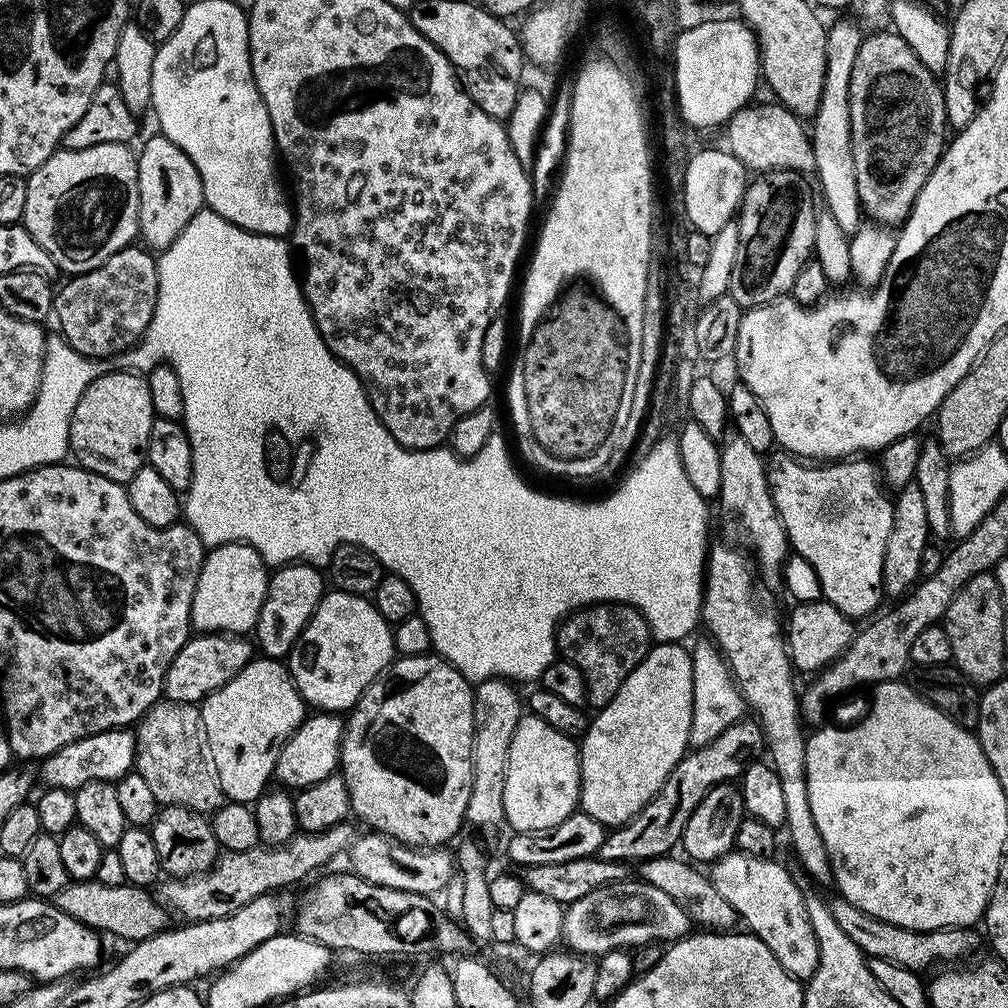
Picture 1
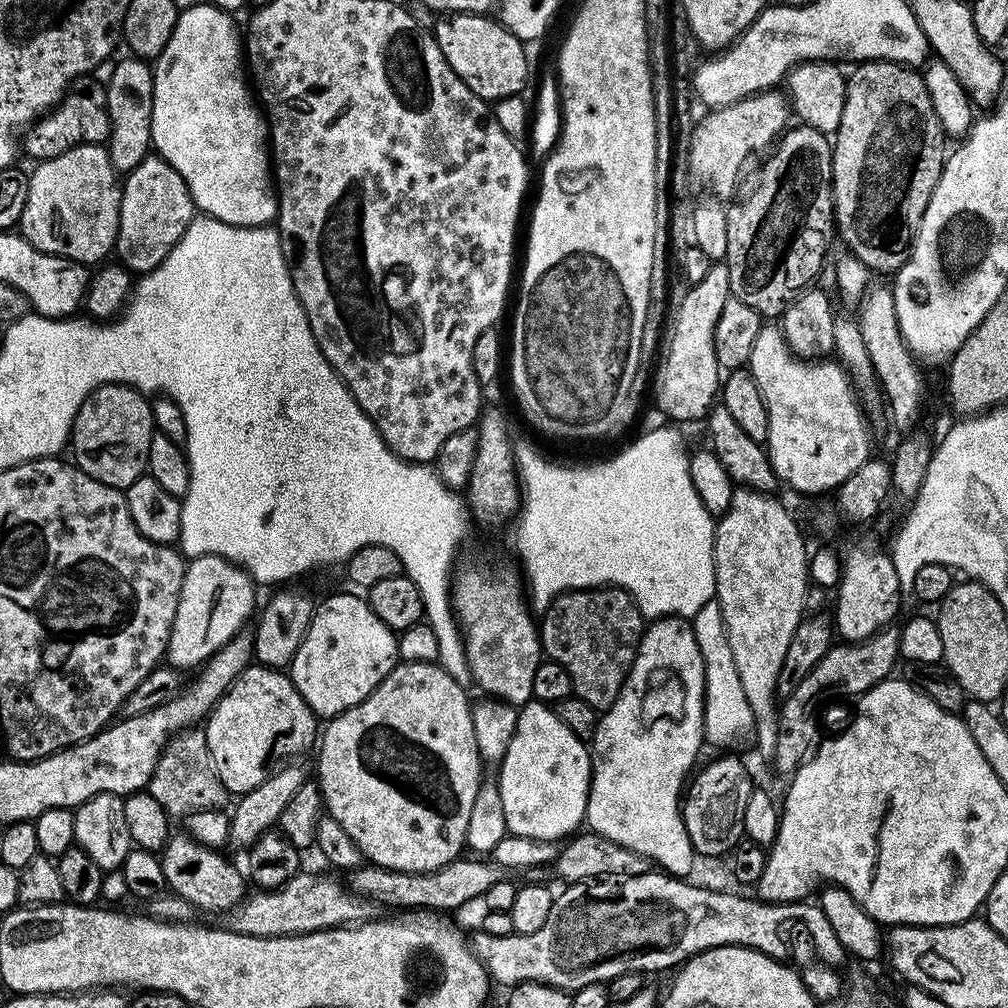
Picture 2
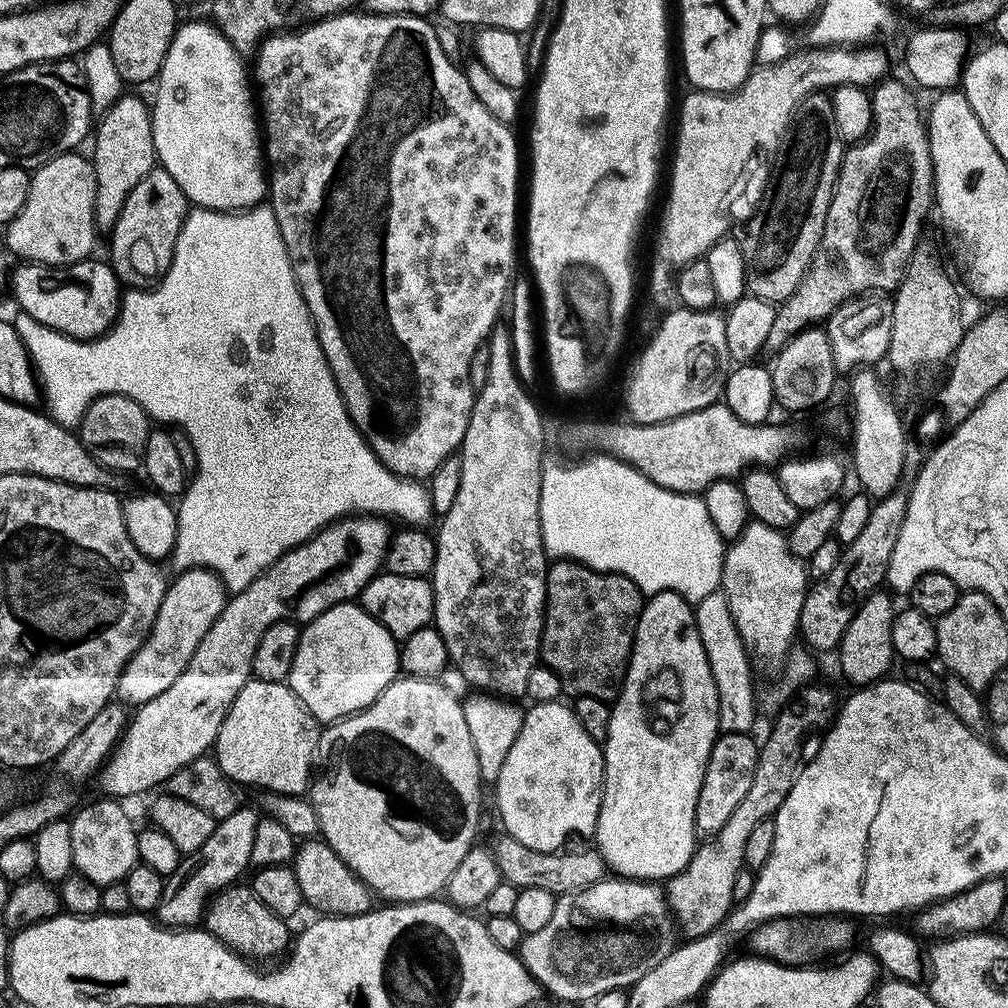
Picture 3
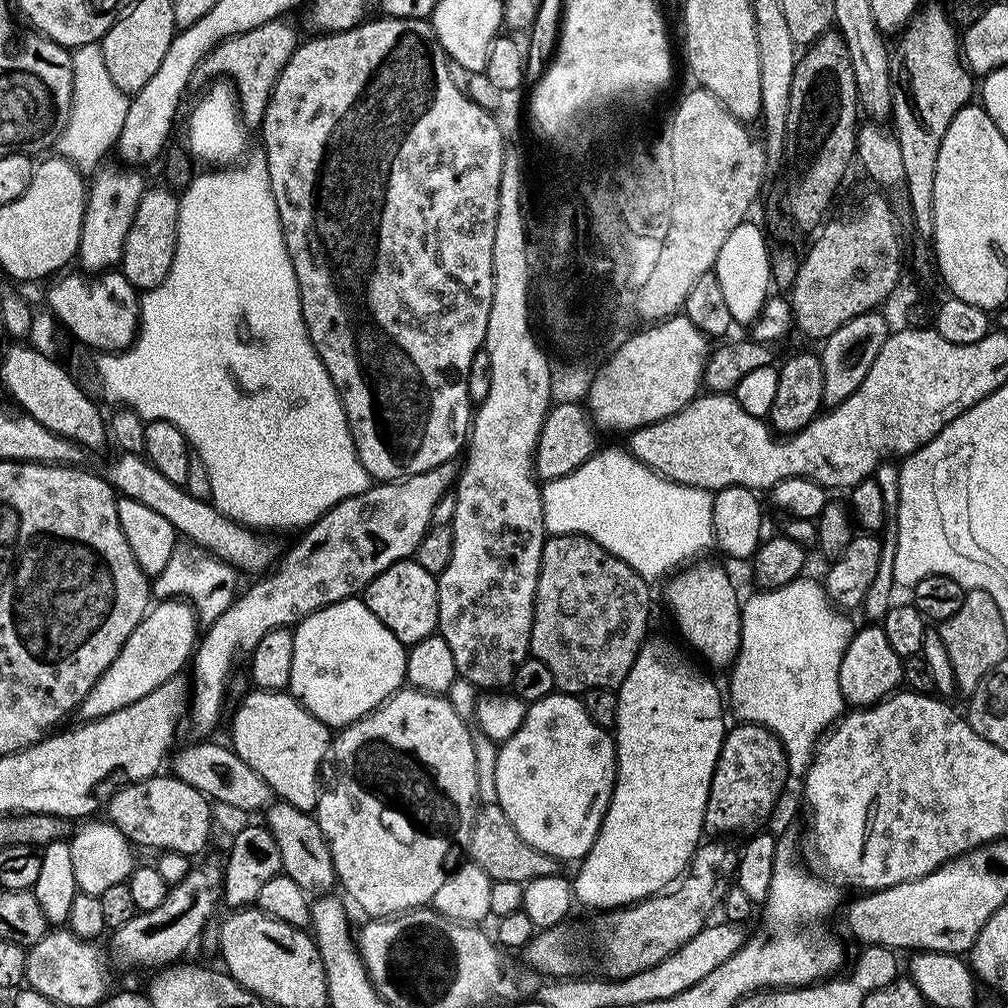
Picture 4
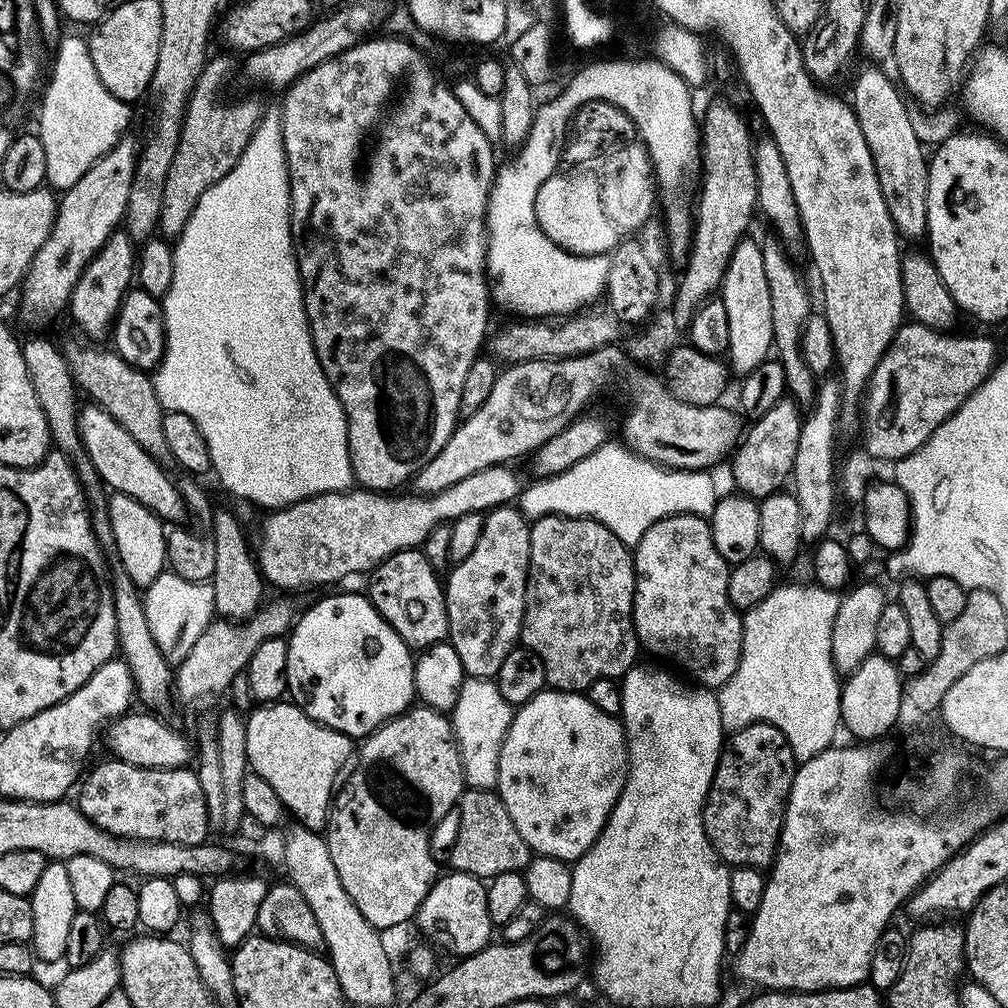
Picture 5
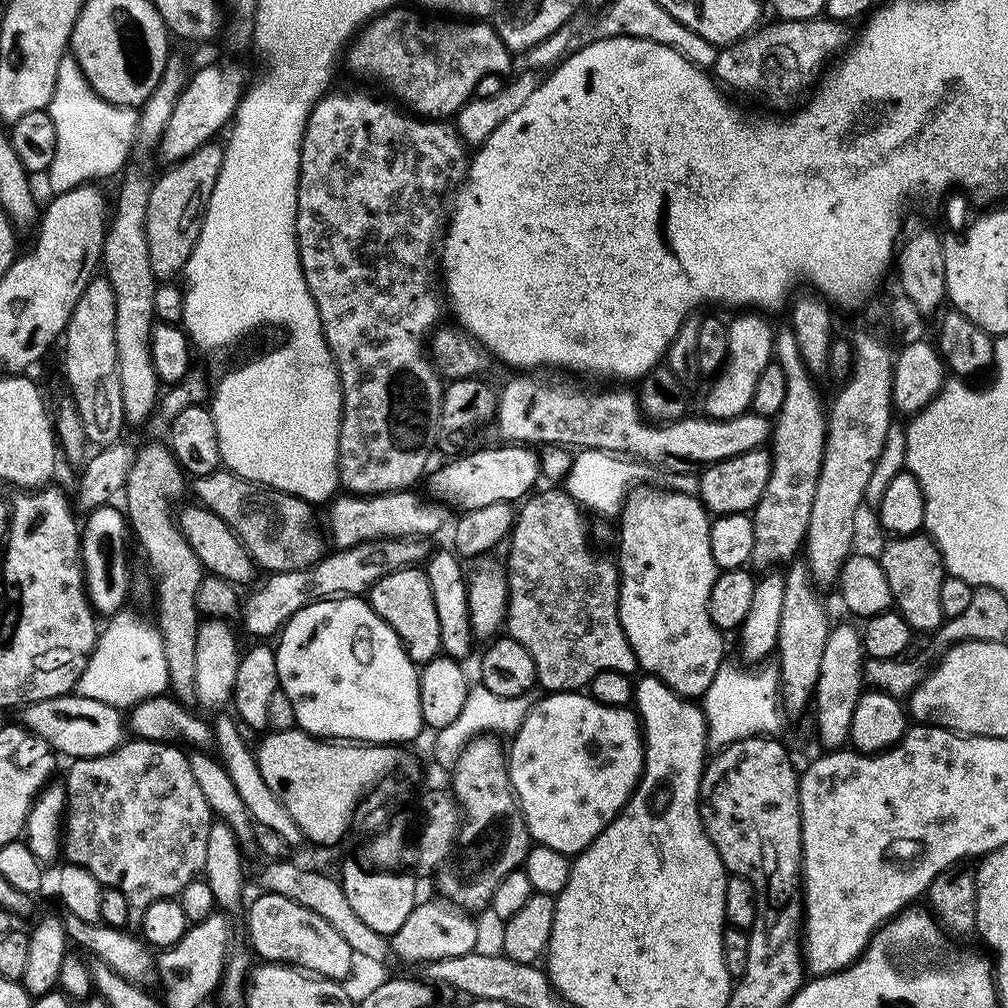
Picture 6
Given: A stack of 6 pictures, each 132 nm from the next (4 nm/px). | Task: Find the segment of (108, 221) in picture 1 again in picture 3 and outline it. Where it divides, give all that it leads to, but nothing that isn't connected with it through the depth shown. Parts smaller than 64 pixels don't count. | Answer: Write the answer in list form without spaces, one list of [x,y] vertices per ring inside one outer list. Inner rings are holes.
[[[61,154],[31,173],[26,206],[6,225],[6,247],[13,257],[34,264],[76,264],[93,255],[98,229],[94,218],[96,174],[87,155]]]

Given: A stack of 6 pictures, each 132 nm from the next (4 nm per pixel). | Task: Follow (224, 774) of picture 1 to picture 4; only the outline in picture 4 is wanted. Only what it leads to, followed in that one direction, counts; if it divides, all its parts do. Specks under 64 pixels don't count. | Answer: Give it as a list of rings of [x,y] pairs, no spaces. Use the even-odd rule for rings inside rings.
[[[252,690],[239,703],[232,716],[232,751],[250,766],[250,770],[262,774],[281,801],[311,813],[322,791],[320,763],[330,752],[328,725],[311,716],[295,696],[284,690]]]

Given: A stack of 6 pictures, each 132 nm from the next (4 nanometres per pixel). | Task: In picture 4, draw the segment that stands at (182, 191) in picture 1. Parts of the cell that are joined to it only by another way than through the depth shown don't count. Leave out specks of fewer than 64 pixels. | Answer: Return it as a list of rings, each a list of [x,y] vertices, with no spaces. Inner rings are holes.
[[[145,187],[142,202],[138,202],[138,211],[134,214],[134,226],[126,236],[126,246],[122,250],[119,271],[138,290],[157,288],[170,274],[176,243],[178,242],[178,210],[180,202],[171,187]]]

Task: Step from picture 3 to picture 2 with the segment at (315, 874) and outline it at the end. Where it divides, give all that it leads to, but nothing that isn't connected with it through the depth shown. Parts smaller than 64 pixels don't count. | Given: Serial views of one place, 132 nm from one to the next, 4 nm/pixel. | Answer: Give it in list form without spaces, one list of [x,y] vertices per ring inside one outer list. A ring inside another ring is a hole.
[[[457,858],[452,860],[446,866],[439,868],[434,872],[400,872],[390,871],[387,868],[380,868],[376,865],[364,864],[357,869],[351,871],[350,880],[348,879],[348,887],[350,891],[362,895],[365,898],[374,900],[383,907],[394,908],[400,906],[402,910],[429,910],[435,912],[447,912],[446,910],[454,910],[462,907],[464,904],[476,899],[481,899],[486,890],[490,886],[494,886],[495,882],[511,879],[512,870],[508,867],[504,867],[501,864],[497,864],[495,861],[486,860],[486,862],[480,862],[478,858],[472,858],[476,860],[464,860],[465,858]]]

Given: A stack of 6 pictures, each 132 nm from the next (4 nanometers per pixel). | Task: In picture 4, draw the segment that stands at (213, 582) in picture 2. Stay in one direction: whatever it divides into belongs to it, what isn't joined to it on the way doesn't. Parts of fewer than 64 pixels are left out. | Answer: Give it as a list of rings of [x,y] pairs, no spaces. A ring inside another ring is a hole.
[[[173,598],[153,603],[147,616],[134,626],[134,634],[126,638],[118,658],[110,662],[108,669],[98,678],[98,682],[86,694],[80,704],[78,716],[81,721],[97,720],[106,714],[114,714],[114,710],[122,710],[122,706],[130,706],[130,702],[138,702],[138,698],[146,698],[150,690],[162,686],[171,676],[181,671],[180,667],[189,663],[198,643],[198,612],[187,600]]]

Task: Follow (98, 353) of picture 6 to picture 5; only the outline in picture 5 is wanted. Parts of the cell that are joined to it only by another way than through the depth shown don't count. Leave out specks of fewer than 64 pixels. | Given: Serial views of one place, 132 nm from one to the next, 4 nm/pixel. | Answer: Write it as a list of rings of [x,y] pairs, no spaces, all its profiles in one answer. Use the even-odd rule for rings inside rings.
[[[117,230],[102,246],[102,250],[98,250],[98,254],[94,254],[94,258],[82,270],[72,291],[70,313],[72,312],[73,322],[81,328],[78,328],[79,331],[89,341],[103,341],[103,336],[105,339],[111,333],[112,323],[116,320],[124,295],[129,288],[133,287],[137,259],[137,245],[130,239],[127,232]]]

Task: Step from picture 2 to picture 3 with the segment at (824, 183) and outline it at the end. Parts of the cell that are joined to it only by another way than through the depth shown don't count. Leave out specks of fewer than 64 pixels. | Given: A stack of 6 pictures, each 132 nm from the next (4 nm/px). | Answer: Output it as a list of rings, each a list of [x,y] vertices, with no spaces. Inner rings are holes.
[[[823,91],[813,92],[796,107],[796,115],[792,117],[792,123],[784,133],[784,141],[780,143],[780,150],[774,157],[764,198],[756,213],[743,225],[744,236],[739,237],[747,295],[779,306],[798,290],[798,282],[802,282],[820,245],[845,151],[846,141],[838,134],[831,99]]]

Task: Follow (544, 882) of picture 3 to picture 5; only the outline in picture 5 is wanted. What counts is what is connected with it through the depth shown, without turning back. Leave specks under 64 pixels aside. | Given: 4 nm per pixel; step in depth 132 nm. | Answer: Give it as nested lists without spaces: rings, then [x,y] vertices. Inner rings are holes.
[[[465,787],[463,794],[460,795],[459,812],[460,817],[456,820],[456,837],[453,838],[452,849],[448,852],[449,865],[447,867],[451,871],[465,872],[485,882],[492,880],[498,874],[523,873],[534,853],[522,838],[522,834],[518,834],[518,826],[514,826],[514,818],[510,818],[499,791],[490,788]]]

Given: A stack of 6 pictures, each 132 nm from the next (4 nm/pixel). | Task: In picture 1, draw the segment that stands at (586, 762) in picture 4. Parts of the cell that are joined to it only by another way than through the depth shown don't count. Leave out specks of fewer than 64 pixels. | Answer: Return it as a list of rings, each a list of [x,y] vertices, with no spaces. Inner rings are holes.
[[[531,714],[521,715],[518,726],[514,730],[514,738],[510,742],[510,754],[506,762],[506,790],[502,794],[504,807],[504,824],[512,827],[513,833],[546,831],[558,826],[562,818],[577,811],[580,803],[580,750],[577,741],[566,734],[558,734],[554,726],[546,726],[542,718]]]

